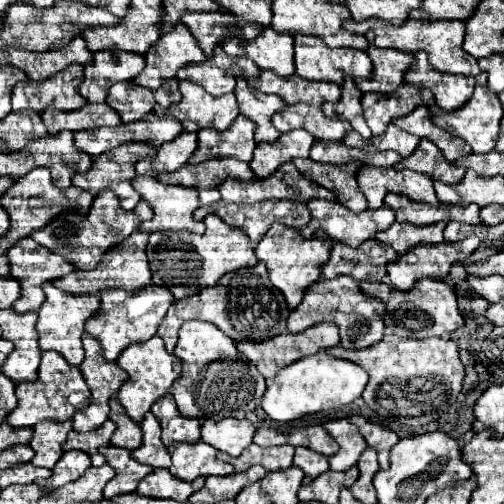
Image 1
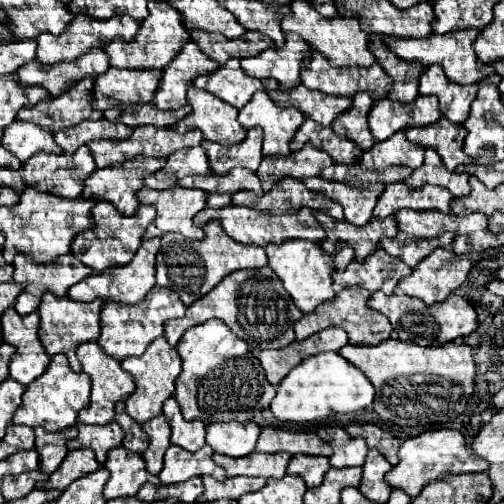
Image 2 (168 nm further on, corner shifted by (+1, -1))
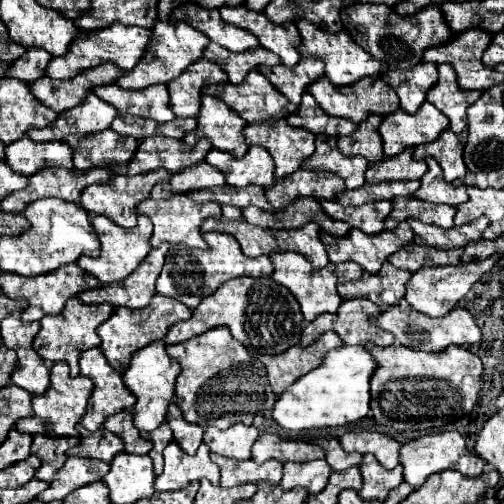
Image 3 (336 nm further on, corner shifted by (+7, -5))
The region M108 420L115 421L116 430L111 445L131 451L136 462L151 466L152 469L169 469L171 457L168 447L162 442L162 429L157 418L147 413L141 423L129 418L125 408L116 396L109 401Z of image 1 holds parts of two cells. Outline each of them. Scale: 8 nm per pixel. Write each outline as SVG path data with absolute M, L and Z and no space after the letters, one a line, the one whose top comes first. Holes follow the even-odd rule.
M116 396L109 401L110 414L108 420L115 421L116 430L111 437L111 445L127 450L135 450L143 442L143 434L140 423L129 418L125 408L119 403Z
M147 413L140 426L143 442L139 448L131 451L132 458L143 465L151 466L152 469L169 469L171 457L168 447L163 445L162 429L157 418L152 413Z

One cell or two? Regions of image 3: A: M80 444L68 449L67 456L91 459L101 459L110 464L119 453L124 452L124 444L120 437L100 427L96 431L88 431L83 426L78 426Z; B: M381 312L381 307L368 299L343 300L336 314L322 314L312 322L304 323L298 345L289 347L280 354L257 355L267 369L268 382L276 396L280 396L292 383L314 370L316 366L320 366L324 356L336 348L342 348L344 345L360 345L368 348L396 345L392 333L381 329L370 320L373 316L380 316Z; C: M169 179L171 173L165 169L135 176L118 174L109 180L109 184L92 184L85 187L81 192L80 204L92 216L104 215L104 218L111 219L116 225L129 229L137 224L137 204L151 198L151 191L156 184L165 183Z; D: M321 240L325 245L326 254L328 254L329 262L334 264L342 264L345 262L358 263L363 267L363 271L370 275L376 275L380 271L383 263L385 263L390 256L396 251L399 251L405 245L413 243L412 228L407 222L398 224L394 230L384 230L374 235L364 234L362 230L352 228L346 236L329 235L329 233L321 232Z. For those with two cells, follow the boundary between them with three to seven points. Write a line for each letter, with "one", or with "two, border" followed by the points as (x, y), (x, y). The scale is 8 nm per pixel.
A: one
B: two, border (298, 344), (307, 346), (327, 330), (334, 332), (344, 344)
C: one
D: one

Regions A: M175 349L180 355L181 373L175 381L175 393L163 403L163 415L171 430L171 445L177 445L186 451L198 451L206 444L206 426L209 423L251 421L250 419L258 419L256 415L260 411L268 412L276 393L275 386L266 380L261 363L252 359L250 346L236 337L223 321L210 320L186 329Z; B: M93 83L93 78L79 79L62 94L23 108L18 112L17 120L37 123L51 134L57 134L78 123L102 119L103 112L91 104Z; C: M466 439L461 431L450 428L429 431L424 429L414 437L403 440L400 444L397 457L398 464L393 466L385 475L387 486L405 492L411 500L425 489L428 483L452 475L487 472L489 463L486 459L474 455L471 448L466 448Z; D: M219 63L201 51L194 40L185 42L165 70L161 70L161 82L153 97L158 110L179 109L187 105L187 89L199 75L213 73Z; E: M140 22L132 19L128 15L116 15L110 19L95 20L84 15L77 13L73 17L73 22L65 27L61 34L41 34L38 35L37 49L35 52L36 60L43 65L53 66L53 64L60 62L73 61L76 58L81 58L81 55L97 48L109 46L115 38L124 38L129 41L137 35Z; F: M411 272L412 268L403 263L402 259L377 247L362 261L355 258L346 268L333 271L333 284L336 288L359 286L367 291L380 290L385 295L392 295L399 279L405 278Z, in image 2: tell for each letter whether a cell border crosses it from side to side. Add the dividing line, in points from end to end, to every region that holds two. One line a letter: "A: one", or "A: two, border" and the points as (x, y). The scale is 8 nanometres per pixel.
A: two, border (173, 395), (181, 414), (185, 418), (188, 420), (200, 420), (205, 426)
B: one
C: one
D: one
E: one
F: one

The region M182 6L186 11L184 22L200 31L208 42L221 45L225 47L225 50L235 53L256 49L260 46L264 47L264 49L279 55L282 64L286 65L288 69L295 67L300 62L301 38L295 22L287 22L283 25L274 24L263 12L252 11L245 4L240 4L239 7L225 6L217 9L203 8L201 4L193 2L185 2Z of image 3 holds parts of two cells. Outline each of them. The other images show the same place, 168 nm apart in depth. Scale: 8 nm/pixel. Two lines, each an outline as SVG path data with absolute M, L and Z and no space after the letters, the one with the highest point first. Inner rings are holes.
M185 2L183 5L186 15L184 22L195 27L207 38L208 42L225 47L225 50L235 53L256 49L261 46L258 38L244 28L232 26L221 19L219 8L207 9L201 4Z
M240 4L239 7L221 7L219 11L224 22L252 32L261 47L281 57L286 68L291 69L300 62L301 38L295 22L274 24L263 12L252 11L245 4Z

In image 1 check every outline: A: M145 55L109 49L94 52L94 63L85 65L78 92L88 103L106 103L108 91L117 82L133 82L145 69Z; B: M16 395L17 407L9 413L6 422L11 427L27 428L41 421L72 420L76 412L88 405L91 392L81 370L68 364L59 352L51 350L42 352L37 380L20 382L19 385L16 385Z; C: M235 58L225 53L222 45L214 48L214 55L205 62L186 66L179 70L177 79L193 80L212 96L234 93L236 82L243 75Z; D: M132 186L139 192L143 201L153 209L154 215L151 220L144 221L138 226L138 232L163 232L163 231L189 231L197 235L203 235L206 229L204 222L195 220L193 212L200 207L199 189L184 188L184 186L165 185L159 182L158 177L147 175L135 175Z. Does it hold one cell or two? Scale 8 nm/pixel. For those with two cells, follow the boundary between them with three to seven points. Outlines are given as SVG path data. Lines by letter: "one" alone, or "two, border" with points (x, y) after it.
A: one
B: one
C: one
D: one

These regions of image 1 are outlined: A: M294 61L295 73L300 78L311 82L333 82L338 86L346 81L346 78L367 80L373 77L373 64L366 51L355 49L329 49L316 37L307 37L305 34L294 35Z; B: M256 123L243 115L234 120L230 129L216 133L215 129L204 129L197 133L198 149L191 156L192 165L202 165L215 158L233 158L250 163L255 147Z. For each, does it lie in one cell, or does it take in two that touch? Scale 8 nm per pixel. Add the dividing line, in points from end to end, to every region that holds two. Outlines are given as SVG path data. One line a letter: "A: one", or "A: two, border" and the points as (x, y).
A: one
B: one

